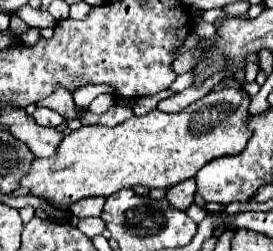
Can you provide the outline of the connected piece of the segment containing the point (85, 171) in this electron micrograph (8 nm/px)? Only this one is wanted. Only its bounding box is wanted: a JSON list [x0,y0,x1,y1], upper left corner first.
[21,89,251,205]

